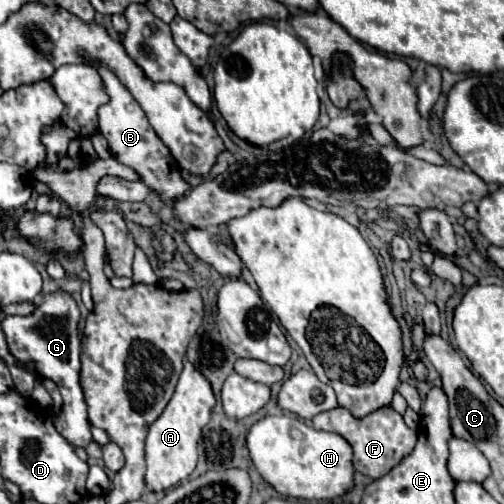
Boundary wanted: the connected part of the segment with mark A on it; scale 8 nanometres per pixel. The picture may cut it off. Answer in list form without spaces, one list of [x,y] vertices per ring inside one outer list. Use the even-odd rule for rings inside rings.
[[[184,361],[176,391],[162,411],[162,415],[150,425],[146,439],[146,485],[150,491],[166,491],[178,485],[182,479],[190,477],[196,467],[196,443],[200,439],[202,427],[210,421],[216,397],[212,393],[210,381],[190,363]]]

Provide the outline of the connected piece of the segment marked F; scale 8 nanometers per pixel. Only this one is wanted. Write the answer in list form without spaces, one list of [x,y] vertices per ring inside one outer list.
[[[336,407],[336,409],[316,415],[312,419],[312,425],[320,431],[330,431],[330,433],[342,435],[354,451],[354,459],[352,459],[354,469],[370,479],[380,479],[392,467],[396,467],[404,457],[408,457],[412,453],[412,449],[416,447],[416,439],[418,439],[416,431],[408,429],[402,415],[396,413],[392,407],[382,407],[364,419],[354,419],[348,413],[348,409]]]

